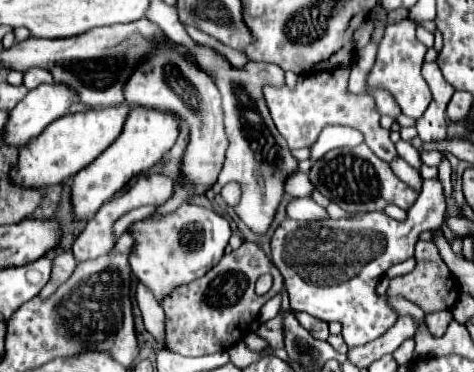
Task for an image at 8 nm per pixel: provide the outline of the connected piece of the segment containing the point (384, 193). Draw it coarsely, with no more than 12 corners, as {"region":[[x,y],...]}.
{"region":[[368,145],[332,149],[312,185],[348,213],[408,211],[416,191]]}

